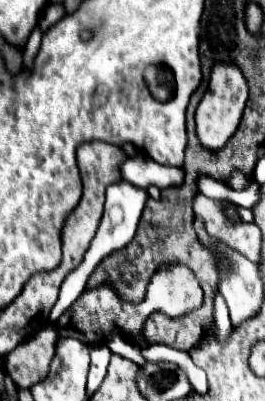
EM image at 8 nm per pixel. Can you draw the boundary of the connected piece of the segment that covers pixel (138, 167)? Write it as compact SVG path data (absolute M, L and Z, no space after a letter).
M138 154L128 157L126 163L122 165L122 179L138 187L156 185L160 189L168 189L168 187L178 187L184 183L184 171L168 169L148 156Z

